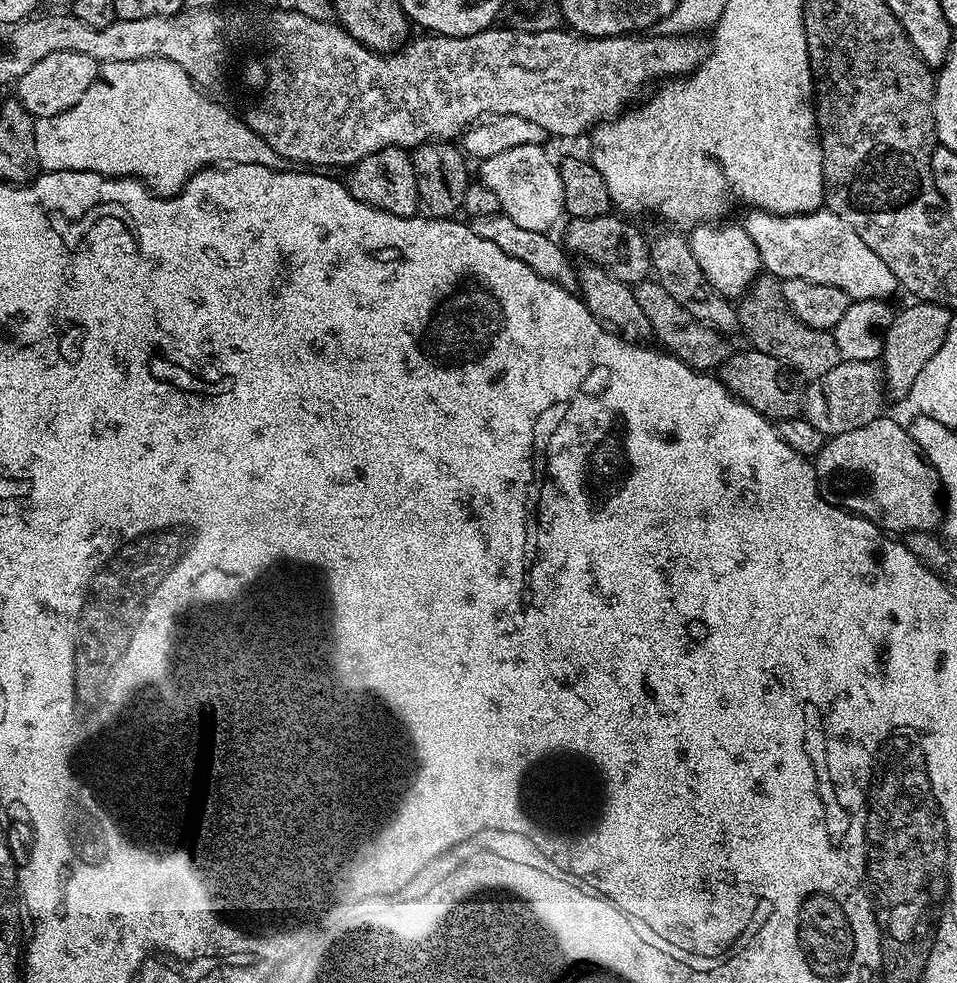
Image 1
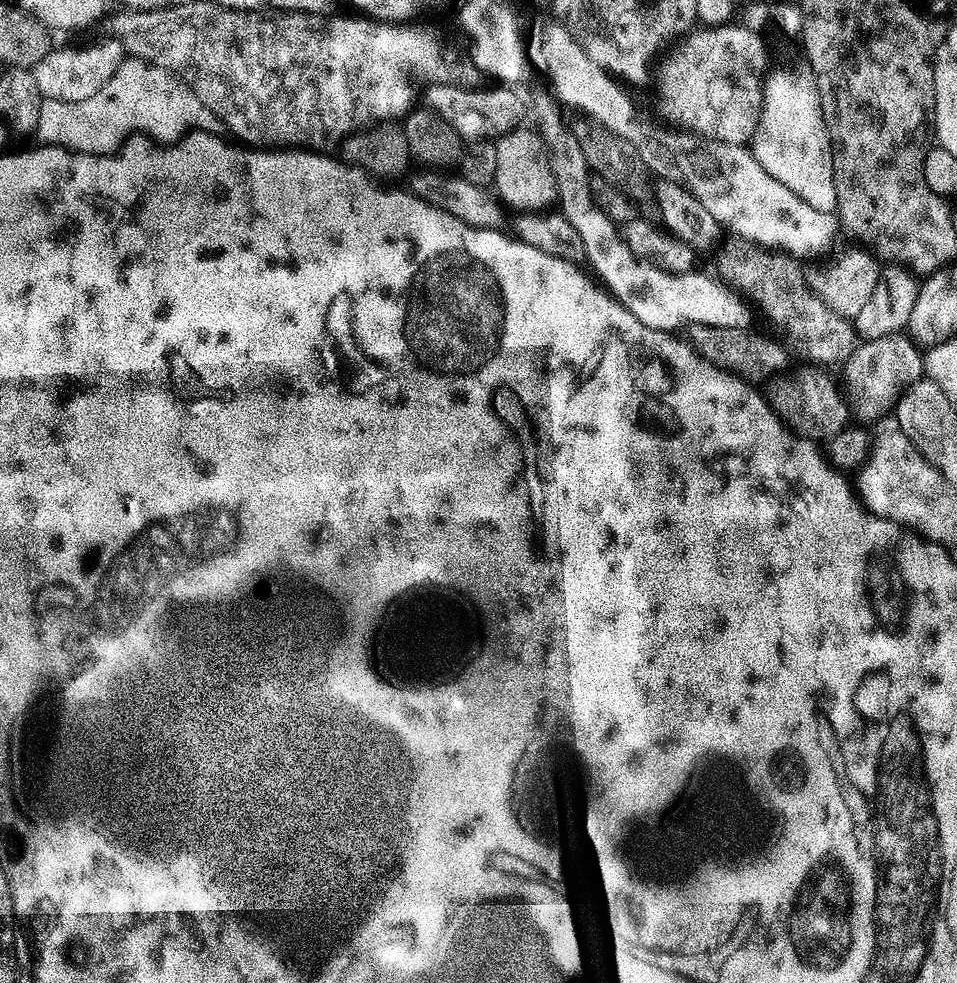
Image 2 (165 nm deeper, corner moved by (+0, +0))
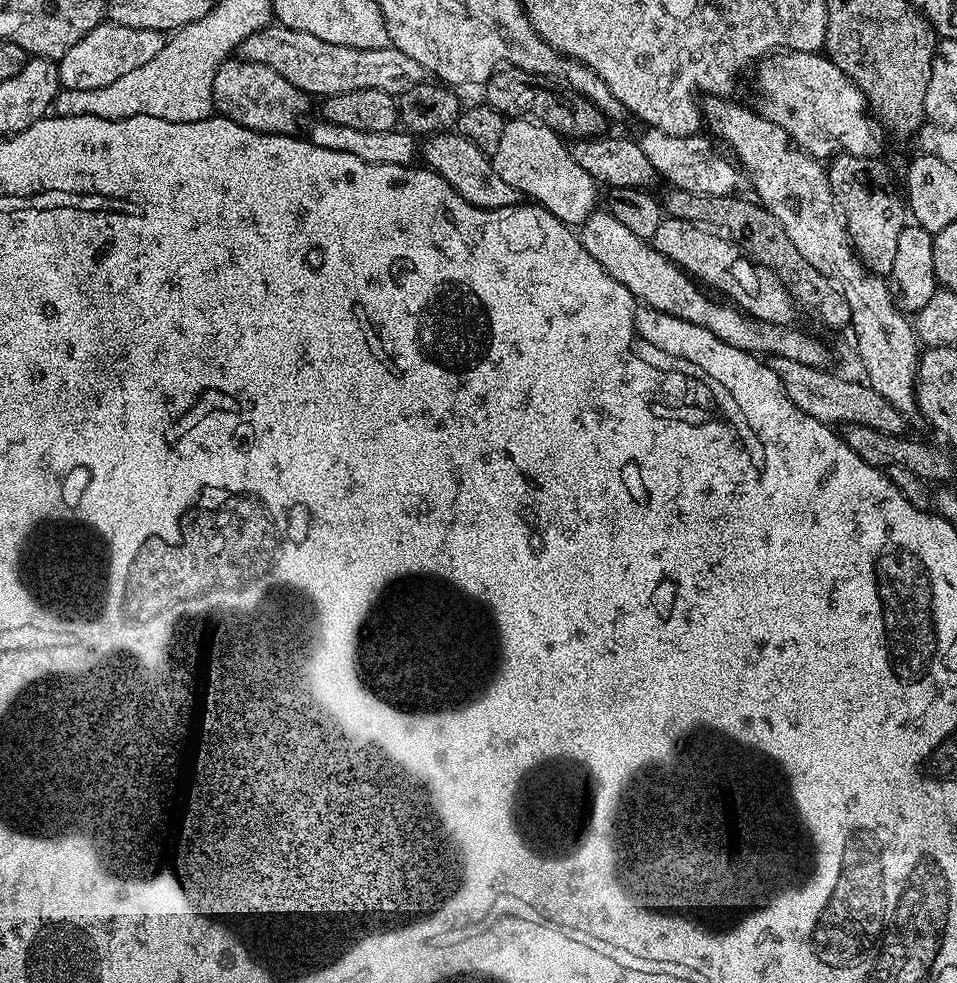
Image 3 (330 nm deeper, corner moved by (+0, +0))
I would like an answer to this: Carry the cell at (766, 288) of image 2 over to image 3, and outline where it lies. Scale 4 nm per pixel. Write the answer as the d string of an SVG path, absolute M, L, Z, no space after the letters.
M678 188L668 190L662 196L662 207L668 216L689 220L695 224L703 224L733 240L741 252L759 264L765 264L786 286L786 290L792 295L793 301L801 309L804 308L816 320L821 320L828 328L847 329L851 325L850 306L846 298L840 293L839 287L828 280L802 254L798 254L794 242L790 242L782 222L774 218L764 209L764 205L753 202L751 199L739 200L739 195L707 196L702 193L688 193Z

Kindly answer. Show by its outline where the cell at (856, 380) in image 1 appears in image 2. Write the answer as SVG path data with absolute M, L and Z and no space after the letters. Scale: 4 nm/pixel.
M895 332L886 338L857 343L854 354L846 361L847 368L851 382L866 396L870 405L891 409L899 399L902 388L925 375L926 356L921 345L911 336L904 332Z

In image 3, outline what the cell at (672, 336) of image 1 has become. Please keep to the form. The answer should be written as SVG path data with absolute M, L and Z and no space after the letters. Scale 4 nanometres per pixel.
M781 356L771 357L770 366L774 370L774 374L778 374L778 378L782 382L786 394L794 402L794 406L798 406L798 410L802 410L802 414L806 414L818 422L829 426L861 424L870 426L879 432L885 432L890 436L899 436L905 431L906 417L897 408L890 406L890 402L886 402L886 398L882 398L882 394L869 388L867 383L855 384L854 381L847 380L844 376L835 376L834 373L828 372L829 370L824 368L806 366L802 362L794 362L790 358Z

